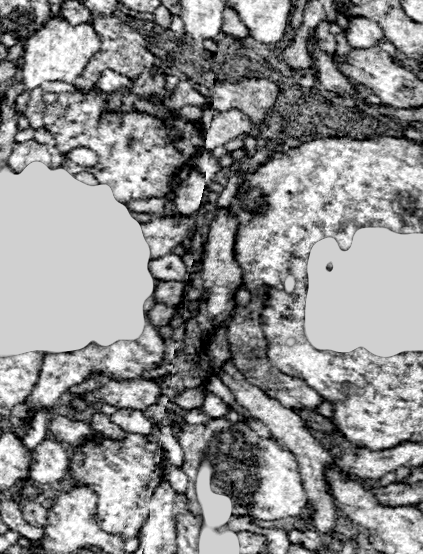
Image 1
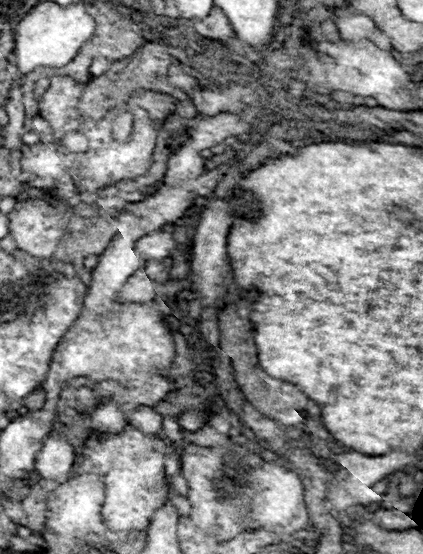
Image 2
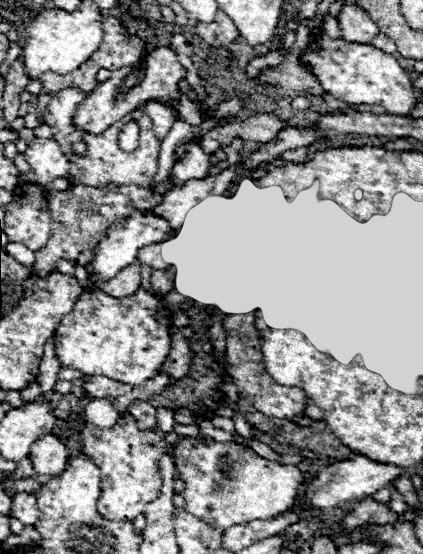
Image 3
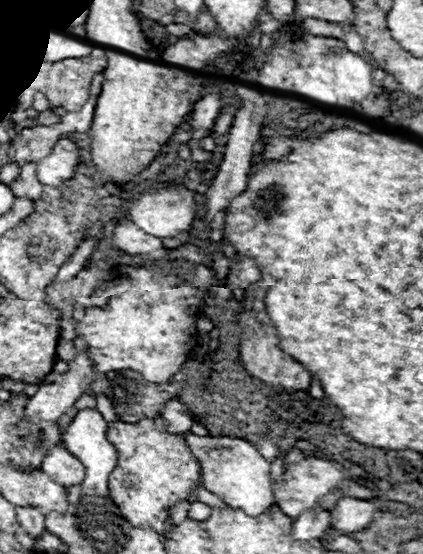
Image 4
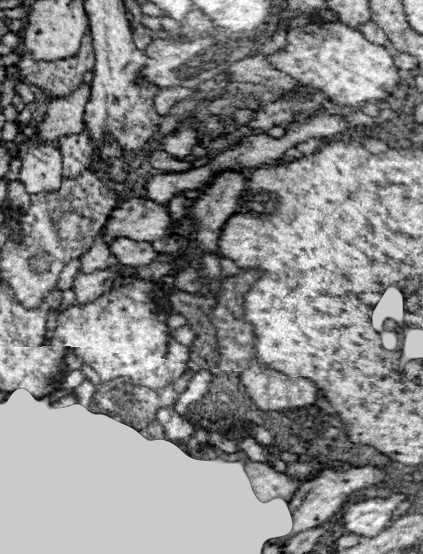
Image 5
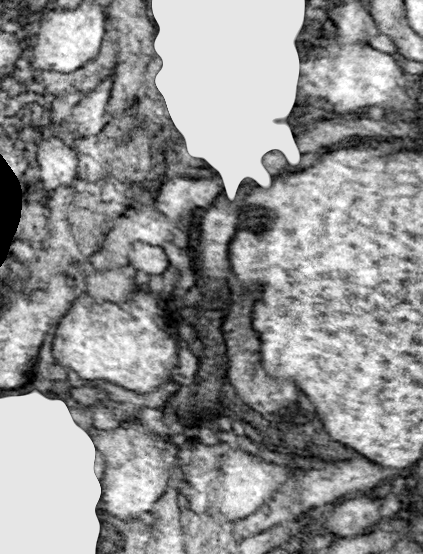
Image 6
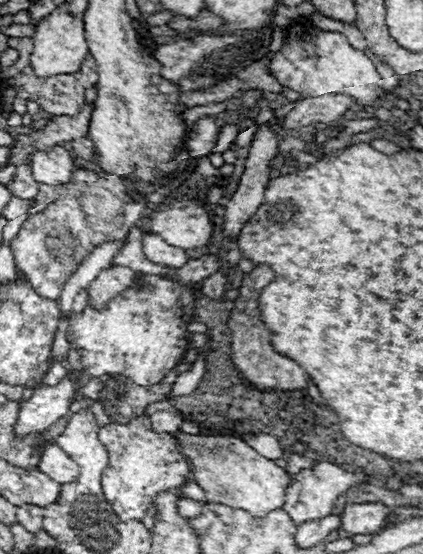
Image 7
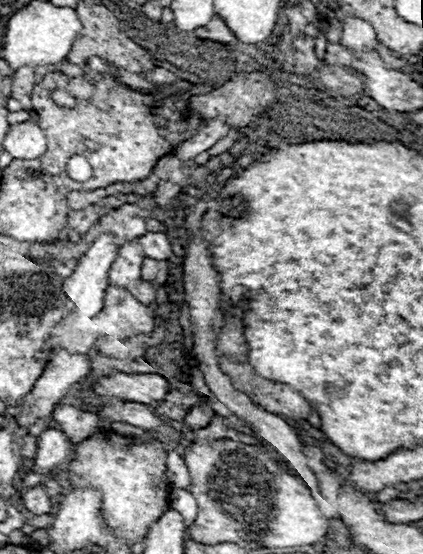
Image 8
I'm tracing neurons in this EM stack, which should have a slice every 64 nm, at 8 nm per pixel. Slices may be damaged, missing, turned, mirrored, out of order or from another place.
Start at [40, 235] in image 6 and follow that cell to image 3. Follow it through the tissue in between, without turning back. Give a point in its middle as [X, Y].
[28, 220]

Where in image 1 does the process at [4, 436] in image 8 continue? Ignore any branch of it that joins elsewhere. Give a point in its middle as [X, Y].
[9, 462]

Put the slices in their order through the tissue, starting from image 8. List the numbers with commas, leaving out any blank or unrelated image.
8, 1, 2, 3, 6, 5, 7, 4

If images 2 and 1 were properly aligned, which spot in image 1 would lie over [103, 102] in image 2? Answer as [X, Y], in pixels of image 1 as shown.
[111, 118]

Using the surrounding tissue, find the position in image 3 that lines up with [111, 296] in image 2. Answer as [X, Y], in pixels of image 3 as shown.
[105, 289]

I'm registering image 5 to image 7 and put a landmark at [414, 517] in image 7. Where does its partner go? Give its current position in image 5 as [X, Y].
[412, 515]

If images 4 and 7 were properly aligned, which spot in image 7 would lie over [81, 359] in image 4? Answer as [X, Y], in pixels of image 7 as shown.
[76, 362]

